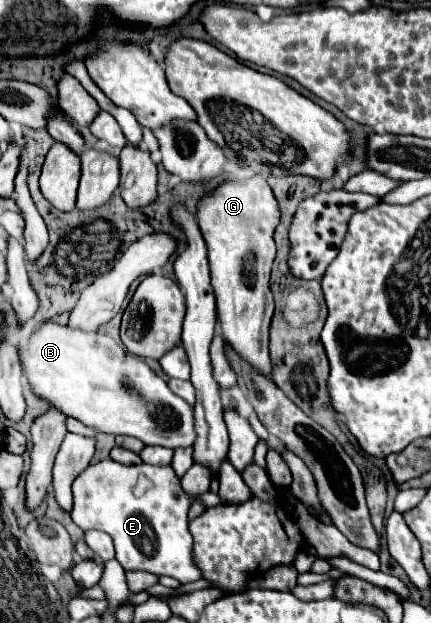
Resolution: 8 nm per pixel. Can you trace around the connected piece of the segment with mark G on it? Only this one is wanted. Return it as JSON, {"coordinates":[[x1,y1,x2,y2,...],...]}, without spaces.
{"coordinates":[[254,176,248,182,226,182,216,188,210,196,204,196,198,202,198,226,206,240,208,260,210,260,210,276,212,288,216,294,216,310,218,320,222,322,222,336,230,344,230,348,246,360,258,374,272,380,272,360,270,360,270,322,274,314,274,300,270,292,270,266,276,254,274,246,274,228,280,220,278,202,262,176]]}

